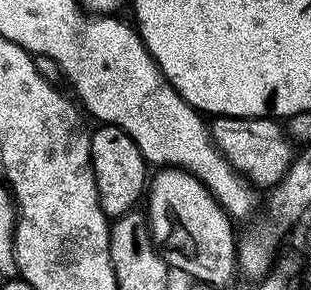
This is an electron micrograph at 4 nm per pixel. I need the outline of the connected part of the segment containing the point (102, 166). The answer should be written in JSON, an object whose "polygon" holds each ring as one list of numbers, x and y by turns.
{"polygon":[[108,123,96,128,96,131,90,132,93,177,97,181,97,197,101,209,107,214,108,220,114,221,132,210,138,204,135,203,138,199,140,202,144,198,145,184,149,179,149,164,139,146,133,141,133,137,129,137,129,133]]}

